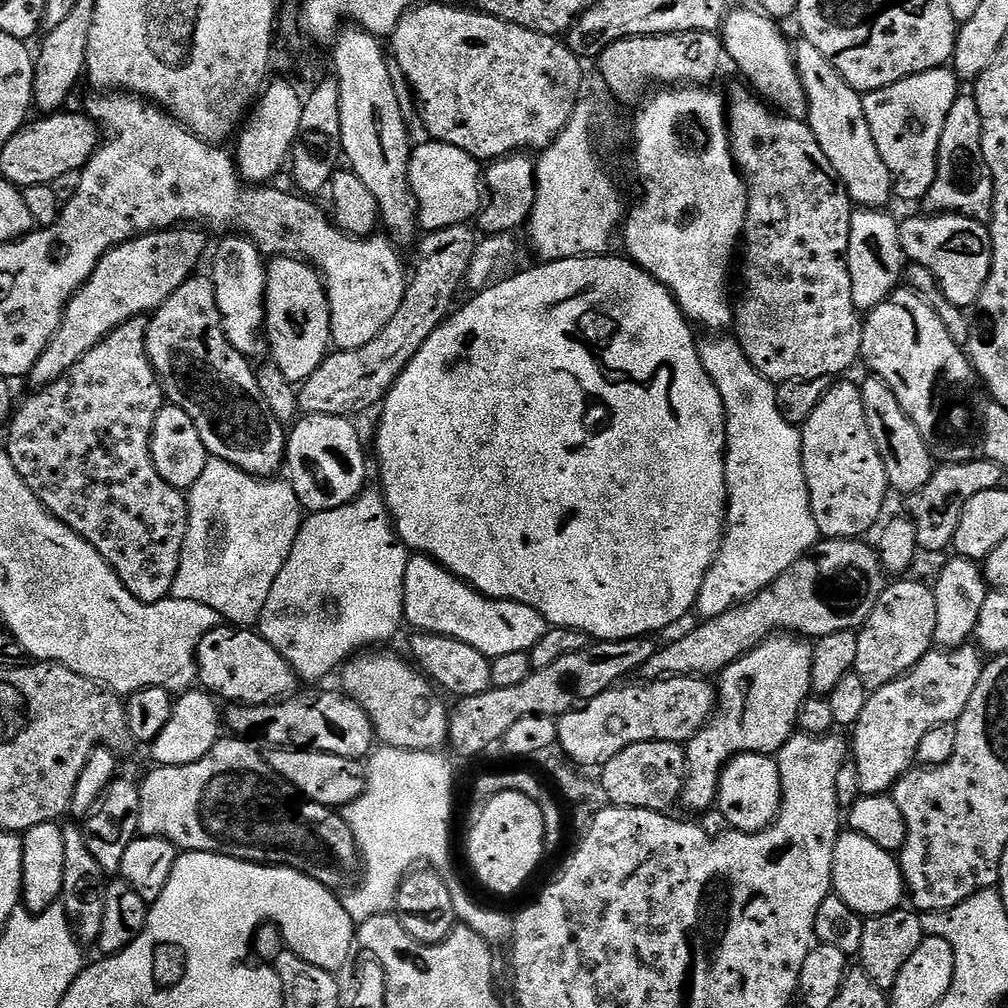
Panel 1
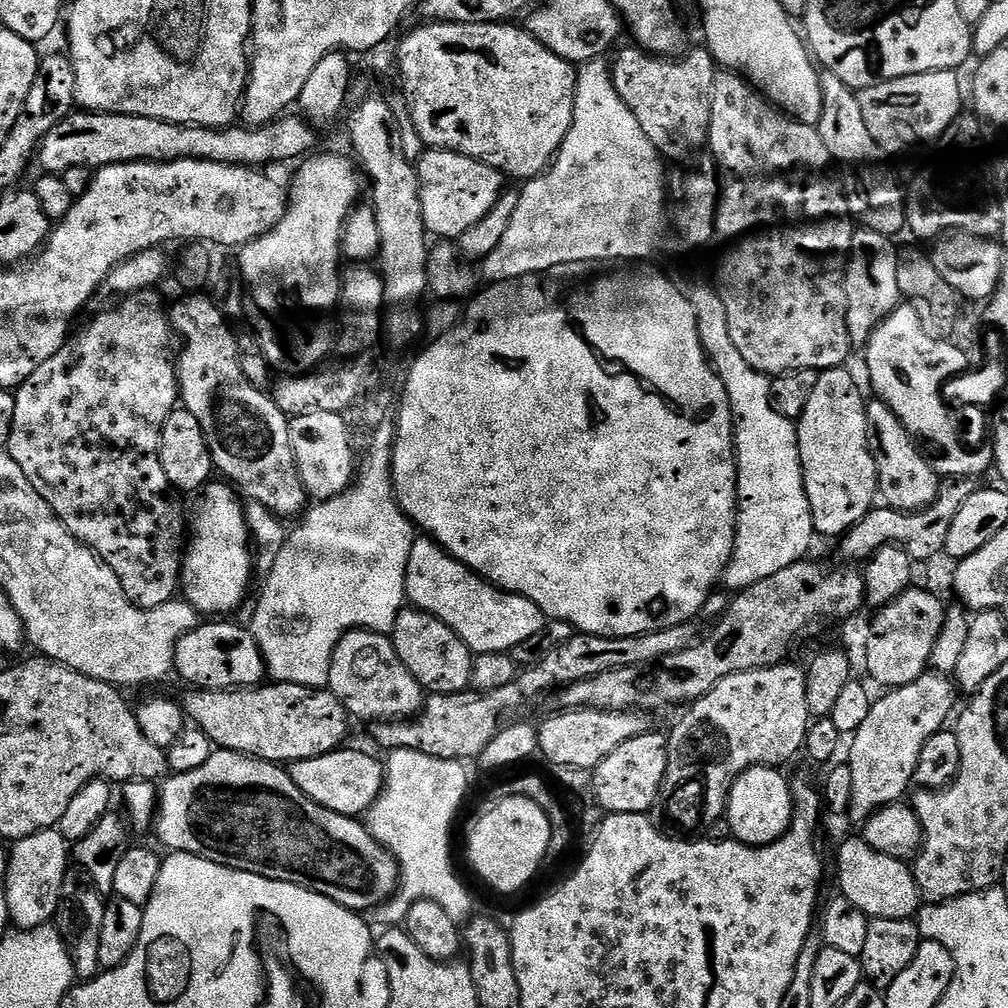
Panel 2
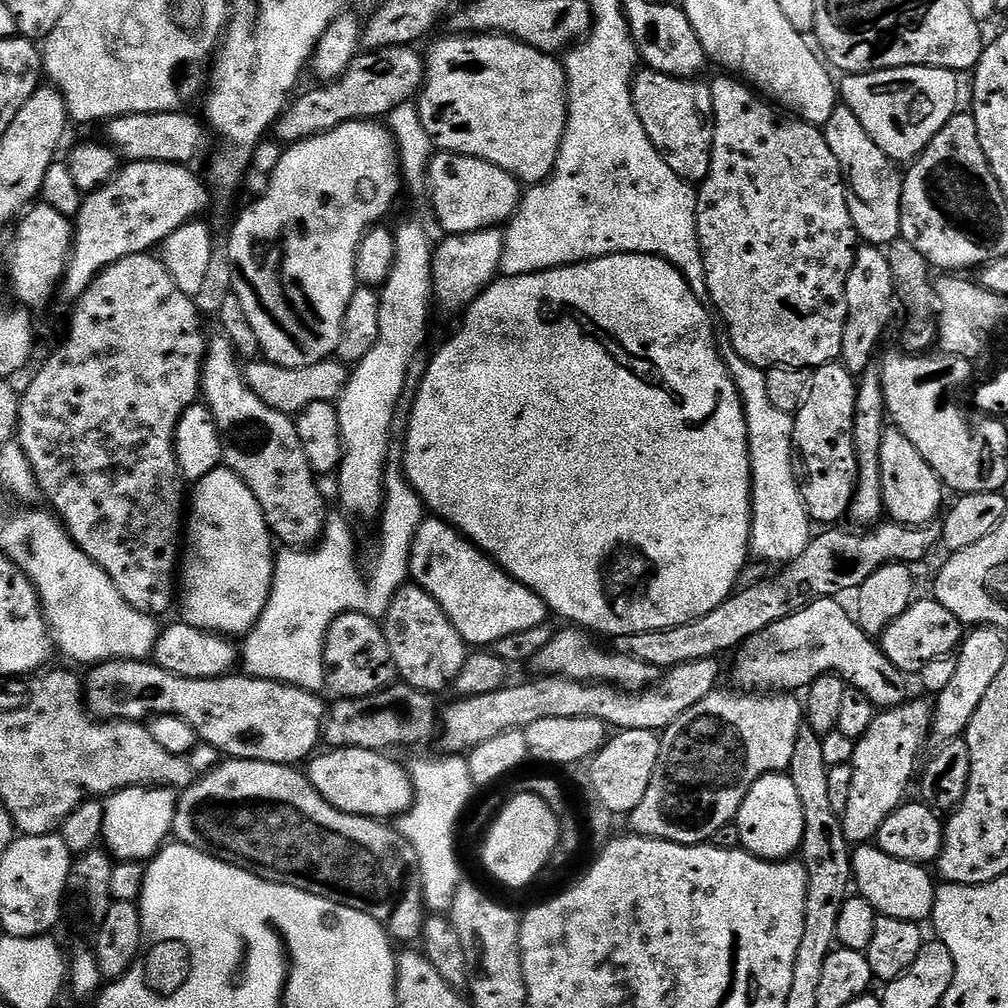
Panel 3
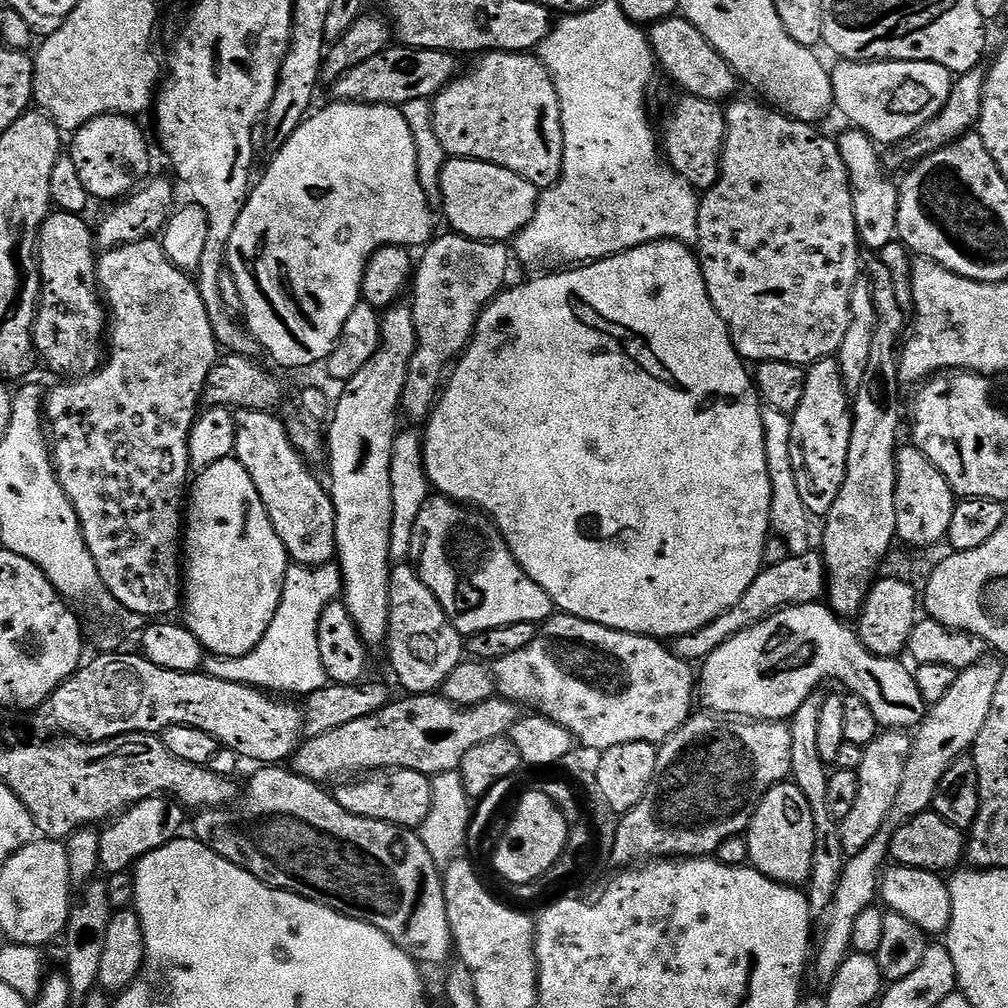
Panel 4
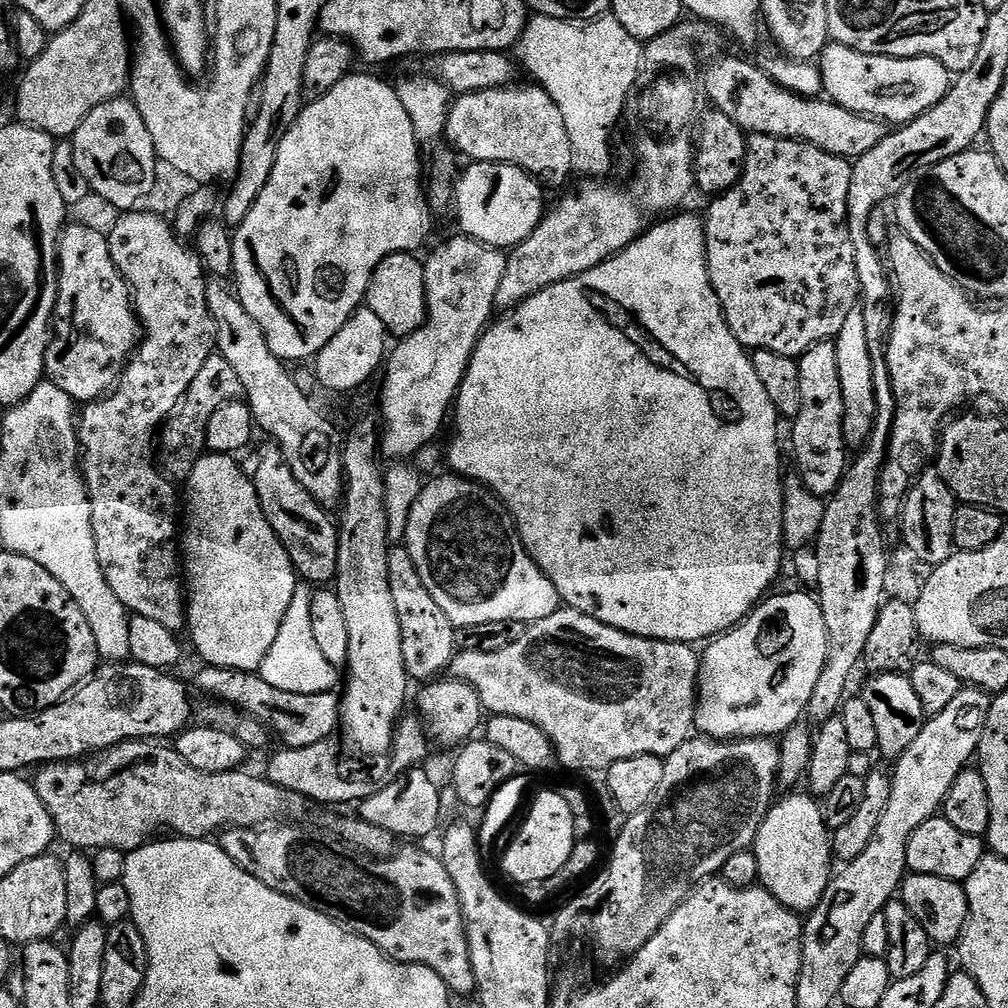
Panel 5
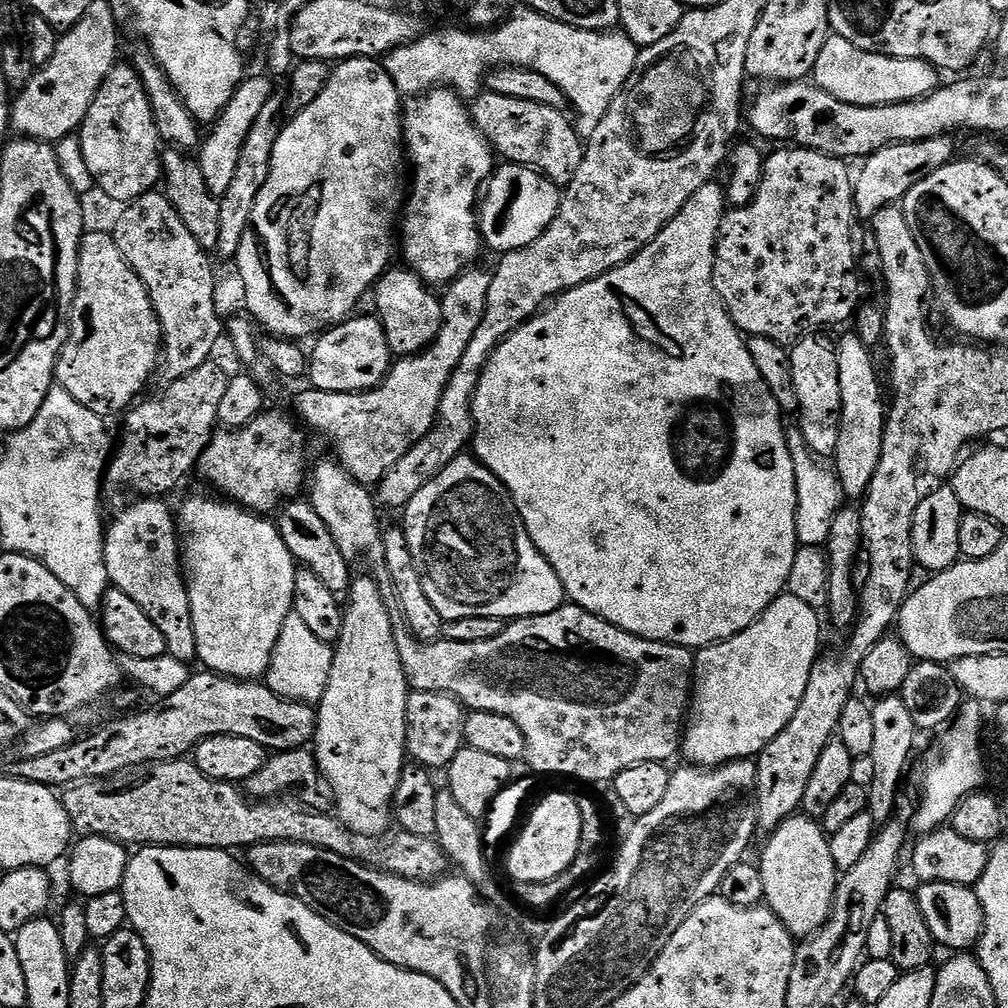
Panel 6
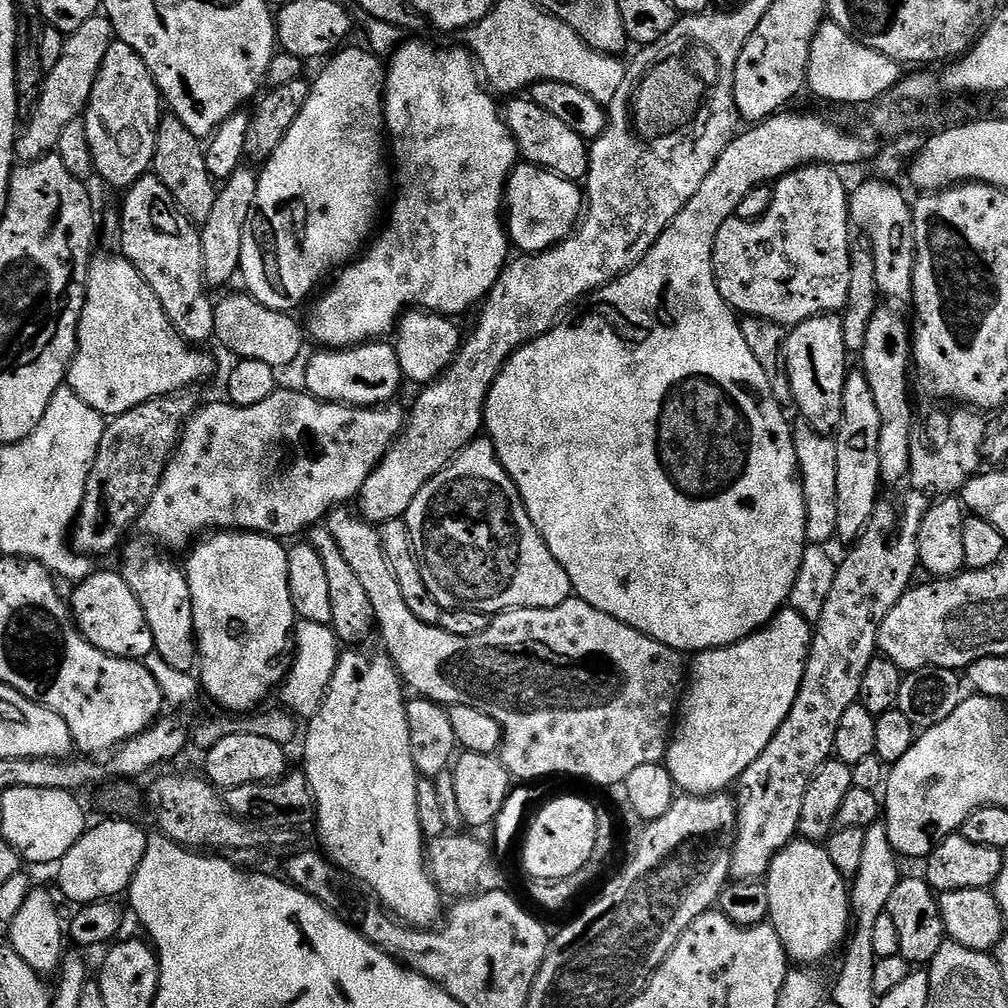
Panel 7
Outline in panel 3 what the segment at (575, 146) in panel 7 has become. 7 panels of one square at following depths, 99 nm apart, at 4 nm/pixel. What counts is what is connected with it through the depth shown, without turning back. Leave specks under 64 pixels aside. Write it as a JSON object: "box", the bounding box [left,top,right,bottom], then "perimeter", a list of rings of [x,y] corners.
{"box":[418,34,568,185],"perimeter":[[[448,34],[445,40],[433,39],[426,51],[424,65],[424,87],[418,93],[418,107],[422,126],[426,126],[426,134],[430,134],[433,145],[441,152],[453,152],[459,156],[478,158],[482,162],[490,162],[502,170],[509,172],[515,180],[525,185],[543,184],[556,168],[556,159],[562,146],[562,138],[568,121],[568,76],[564,72],[563,63],[555,55],[540,52],[536,48],[526,46],[509,36],[495,34]]]}

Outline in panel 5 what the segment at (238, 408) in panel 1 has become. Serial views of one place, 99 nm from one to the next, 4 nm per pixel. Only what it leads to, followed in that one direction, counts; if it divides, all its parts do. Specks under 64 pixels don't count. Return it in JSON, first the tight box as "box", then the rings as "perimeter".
{"box":[254,442,340,581],"perimeter":[[[275,442],[264,443],[268,444],[260,448],[260,457],[256,460],[256,472],[254,471],[254,483],[260,505],[266,514],[266,522],[270,522],[274,534],[282,542],[301,581],[335,581],[340,545],[337,521],[333,517],[332,520],[328,517],[331,516],[329,509],[323,508],[317,500],[310,498],[306,490],[302,490],[302,482],[294,478],[294,470],[290,470],[280,447]]]}

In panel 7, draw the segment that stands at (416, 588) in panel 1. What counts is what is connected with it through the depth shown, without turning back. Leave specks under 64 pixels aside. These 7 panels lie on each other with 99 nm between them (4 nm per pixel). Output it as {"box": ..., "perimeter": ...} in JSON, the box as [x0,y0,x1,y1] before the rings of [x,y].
{"box":[422,438,572,614],"perimeter":[[[477,438],[452,461],[443,477],[444,485],[436,492],[432,505],[428,508],[428,521],[424,524],[424,552],[422,548],[422,571],[424,581],[433,598],[440,603],[441,609],[451,610],[465,608],[466,610],[478,610],[489,614],[511,612],[513,608],[553,608],[562,602],[566,602],[572,595],[572,583],[566,574],[566,570],[550,554],[548,544],[544,536],[536,529],[536,523],[530,518],[524,499],[520,496],[518,486],[510,478],[510,474],[502,466],[502,462],[496,453],[496,445],[487,438]]]}

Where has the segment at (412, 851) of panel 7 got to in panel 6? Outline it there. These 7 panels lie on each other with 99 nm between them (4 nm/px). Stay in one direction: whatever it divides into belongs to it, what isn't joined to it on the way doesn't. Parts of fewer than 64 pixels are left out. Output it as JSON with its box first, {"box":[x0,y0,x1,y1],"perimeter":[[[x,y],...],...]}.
{"box":[314,575,410,837],"perimeter":[[[357,575],[346,599],[342,634],[334,645],[330,678],[316,714],[314,755],[332,788],[335,815],[354,834],[377,837],[385,835],[393,823],[396,791],[406,767],[406,702],[410,685],[398,654],[392,615],[371,575]]]}

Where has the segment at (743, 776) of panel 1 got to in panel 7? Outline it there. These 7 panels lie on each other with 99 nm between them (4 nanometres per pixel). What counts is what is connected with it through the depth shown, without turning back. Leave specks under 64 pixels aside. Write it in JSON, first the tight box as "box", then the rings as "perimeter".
{"box":[766,838,850,966],"perimeter":[[[797,838],[774,858],[766,877],[770,894],[770,923],[776,929],[789,961],[800,966],[820,966],[850,936],[850,888],[845,876],[830,860],[827,847]]]}

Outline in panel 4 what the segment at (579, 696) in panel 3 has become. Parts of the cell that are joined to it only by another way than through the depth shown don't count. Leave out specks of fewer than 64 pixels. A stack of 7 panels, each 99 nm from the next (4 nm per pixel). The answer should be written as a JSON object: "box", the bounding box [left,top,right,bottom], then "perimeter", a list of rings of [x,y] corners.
{"box":[291,694,522,786],"perimeter":[[[442,694],[401,696],[401,700],[393,699],[372,716],[346,722],[346,726],[338,726],[338,730],[330,730],[326,734],[308,736],[292,757],[291,767],[299,776],[321,786],[357,774],[394,768],[414,770],[429,778],[441,776],[457,771],[462,758],[466,758],[474,746],[507,736],[514,722],[518,722],[522,715],[517,705],[503,698],[461,708],[449,703]]]}

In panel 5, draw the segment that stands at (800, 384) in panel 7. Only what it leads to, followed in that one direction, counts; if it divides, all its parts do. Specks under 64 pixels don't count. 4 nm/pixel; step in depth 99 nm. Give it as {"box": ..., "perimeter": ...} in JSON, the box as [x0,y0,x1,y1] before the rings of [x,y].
{"box":[792,340,850,498],"perimeter":[[[823,340],[804,356],[799,357],[802,378],[802,410],[798,410],[792,428],[792,452],[796,455],[796,468],[800,480],[810,494],[821,498],[831,497],[840,485],[844,469],[850,460],[850,449],[844,441],[842,418],[842,382],[838,379],[838,354],[833,341]]]}

